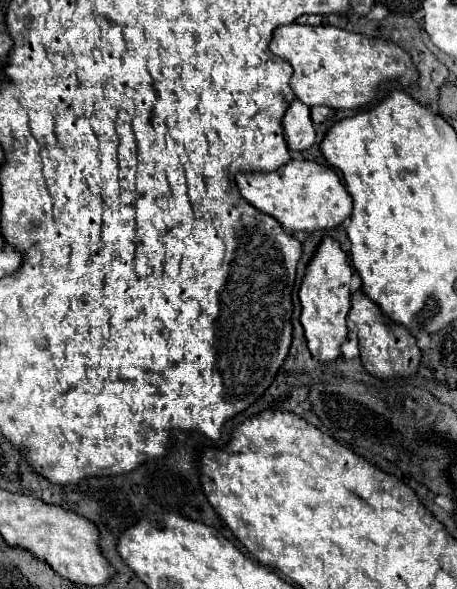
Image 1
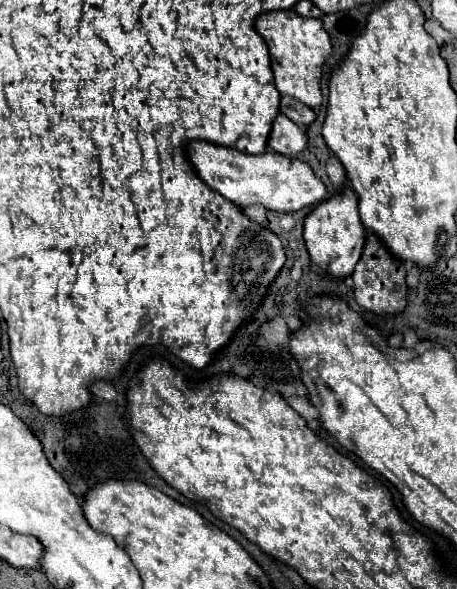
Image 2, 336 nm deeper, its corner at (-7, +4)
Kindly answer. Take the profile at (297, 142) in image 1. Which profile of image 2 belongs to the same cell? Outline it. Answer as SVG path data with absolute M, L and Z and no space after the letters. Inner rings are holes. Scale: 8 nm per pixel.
M278 113L272 121L272 131L268 135L268 147L276 153L296 157L308 143L304 127L298 127L284 113Z

